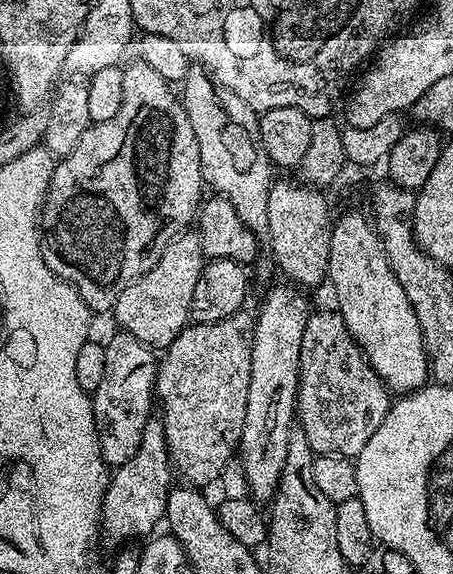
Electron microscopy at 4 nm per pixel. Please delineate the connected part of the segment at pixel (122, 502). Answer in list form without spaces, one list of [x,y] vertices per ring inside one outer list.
[[[151,417],[147,425],[143,425],[143,441],[139,441],[135,457],[128,459],[109,476],[101,506],[100,530],[104,538],[106,535],[111,542],[125,545],[130,541],[137,541],[140,535],[152,536],[158,530],[157,522],[160,524],[165,518],[167,497],[174,482],[172,479],[175,479],[175,472],[169,462],[165,423],[159,417]]]

